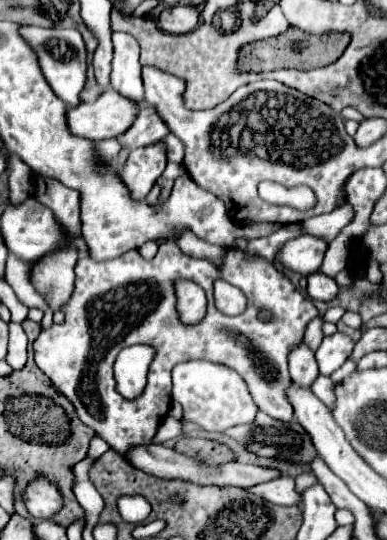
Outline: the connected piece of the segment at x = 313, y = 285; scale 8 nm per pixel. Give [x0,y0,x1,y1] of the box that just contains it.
[307,271,339,303]

